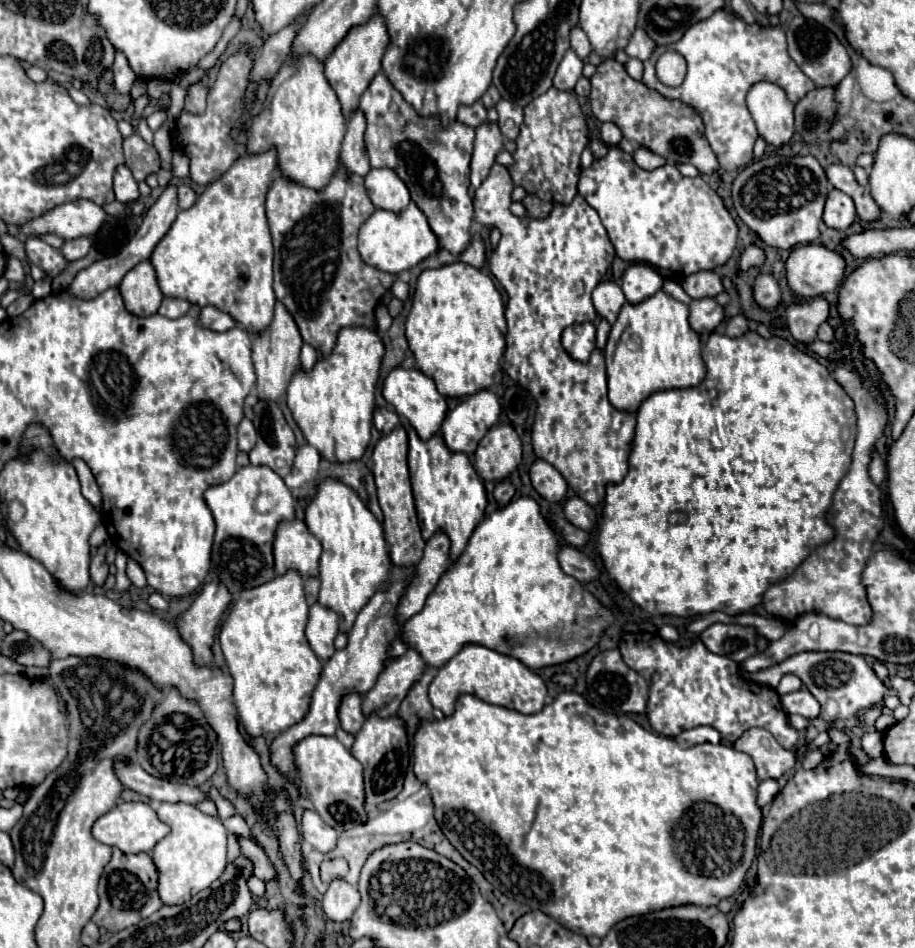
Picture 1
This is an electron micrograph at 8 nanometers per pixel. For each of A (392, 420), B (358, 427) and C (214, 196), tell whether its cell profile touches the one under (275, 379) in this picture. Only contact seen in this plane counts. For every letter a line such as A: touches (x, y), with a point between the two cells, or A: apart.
A: apart
B: touches (289, 383)
C: touches (269, 324)

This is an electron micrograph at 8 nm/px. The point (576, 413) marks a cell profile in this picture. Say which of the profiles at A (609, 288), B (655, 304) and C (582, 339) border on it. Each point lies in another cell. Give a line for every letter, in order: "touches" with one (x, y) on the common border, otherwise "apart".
A: touches (592, 301)
B: touches (606, 389)
C: touches (565, 349)

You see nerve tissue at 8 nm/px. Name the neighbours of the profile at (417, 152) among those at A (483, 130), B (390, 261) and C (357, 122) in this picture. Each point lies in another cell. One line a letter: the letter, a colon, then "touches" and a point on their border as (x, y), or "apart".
A: touches (470, 161)
B: touches (426, 222)
C: touches (363, 137)

